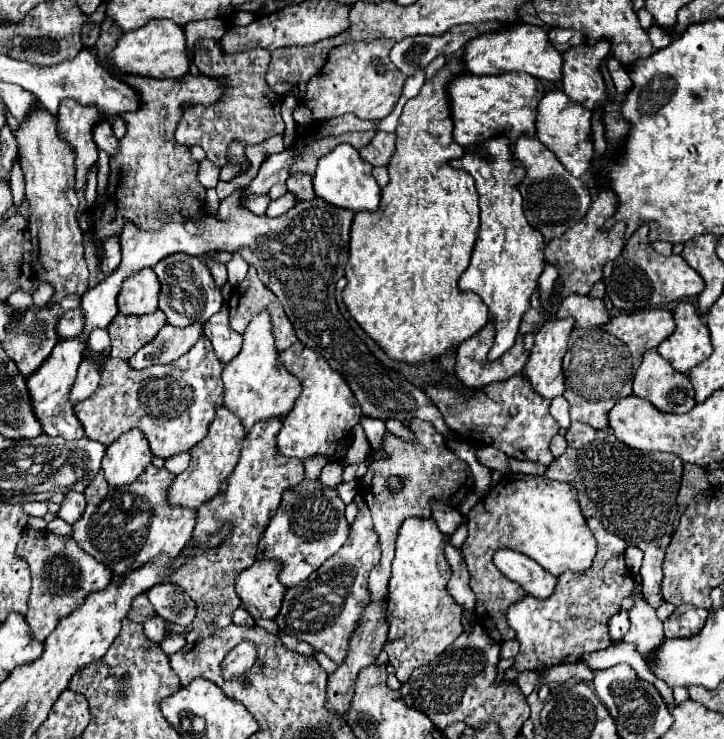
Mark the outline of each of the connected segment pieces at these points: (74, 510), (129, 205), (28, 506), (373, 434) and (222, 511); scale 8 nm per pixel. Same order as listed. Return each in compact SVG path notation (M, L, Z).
M67 493L67 499L61 503L61 511L59 517L63 521L67 521L69 525L73 525L75 521L79 521L77 517L83 515L87 503L85 503L85 495L83 493Z
M113 67L109 73L137 91L139 109L121 115L127 133L119 141L119 155L111 159L109 189L105 195L99 195L97 205L89 211L93 217L93 233L97 239L117 235L121 233L125 217L139 229L159 229L159 225L171 221L191 221L205 203L205 187L197 179L199 163L191 157L189 147L177 143L175 127L185 105L213 105L213 101L221 97L221 81L209 81L209 77L203 75L193 77L191 73L181 79L161 81L141 75L123 75Z
M26 502L23 504L23 510L27 515L37 515L37 517L43 517L47 513L46 502Z
M363 417L361 419L361 425L369 437L369 441L373 441L373 449L379 449L381 447L381 437L387 433L387 427L383 421L379 419L369 419L369 417Z
M271 417L267 421L259 421L243 441L241 459L233 473L229 475L229 485L225 493L215 495L205 501L197 513L197 525L193 531L193 545L201 545L209 539L209 535L217 533L221 525L231 523L233 533L229 541L219 545L213 551L199 551L197 547L185 547L183 553L189 553L189 561L177 569L169 581L189 591L193 601L197 601L197 617L191 625L183 627L183 635L187 641L197 641L199 637L207 637L213 629L223 629L231 623L233 611L239 607L241 599L235 593L237 575L255 563L257 557L257 541L269 523L269 517L277 511L281 503L281 495L287 489L293 489L305 479L303 463L299 459L289 459L277 451L277 435L281 431L281 419Z

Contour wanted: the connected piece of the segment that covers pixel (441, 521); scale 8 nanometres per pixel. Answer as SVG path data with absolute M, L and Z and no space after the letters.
M433 501L431 517L437 521L441 533L445 535L453 535L457 527L463 523L463 515L457 509L449 509L447 505L441 505L439 501Z

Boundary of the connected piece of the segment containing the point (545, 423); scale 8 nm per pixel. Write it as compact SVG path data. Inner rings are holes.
M513 375L511 379L489 383L473 395L443 385L427 385L425 393L441 411L447 427L455 437L475 445L491 445L503 451L507 457L519 461L539 461L543 465L553 461L549 443L557 435L559 425L549 413L551 401L539 397L531 389L525 375Z

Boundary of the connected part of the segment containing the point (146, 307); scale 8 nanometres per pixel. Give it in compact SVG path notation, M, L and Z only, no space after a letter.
M141 269L131 273L117 295L117 307L123 315L145 315L157 309L159 281L153 269Z

